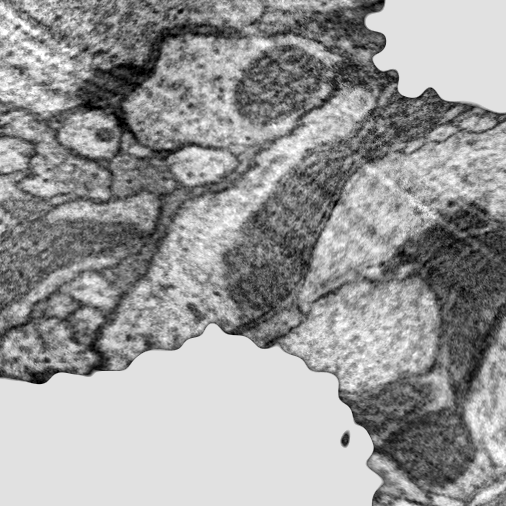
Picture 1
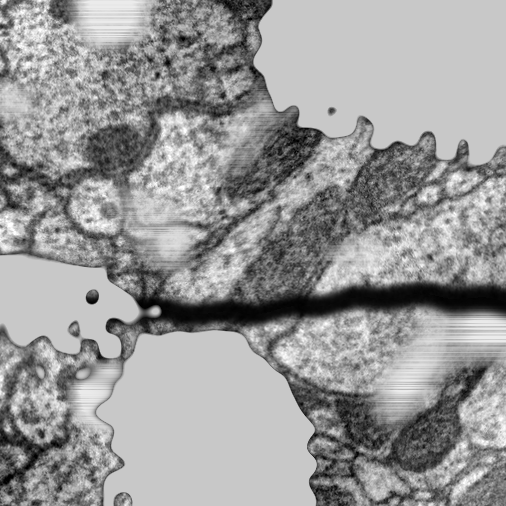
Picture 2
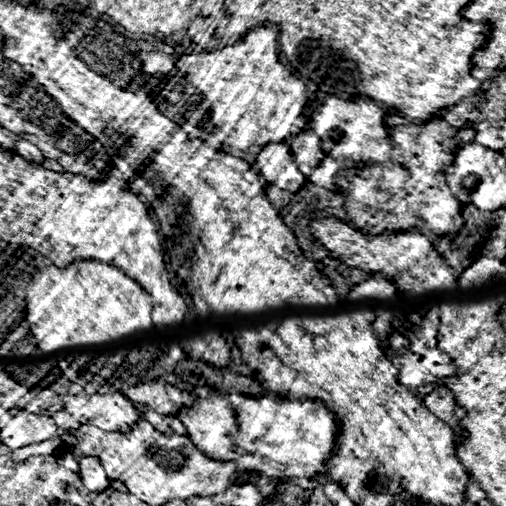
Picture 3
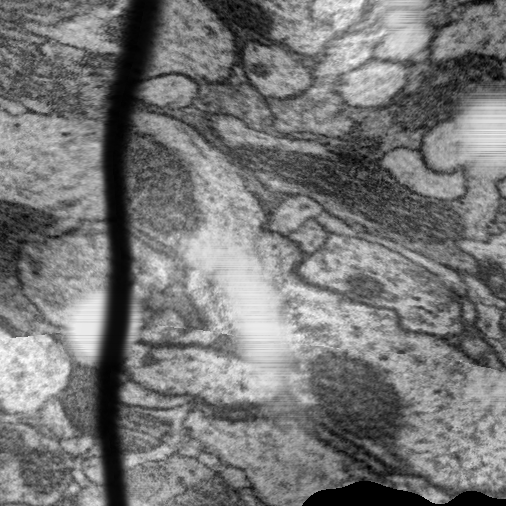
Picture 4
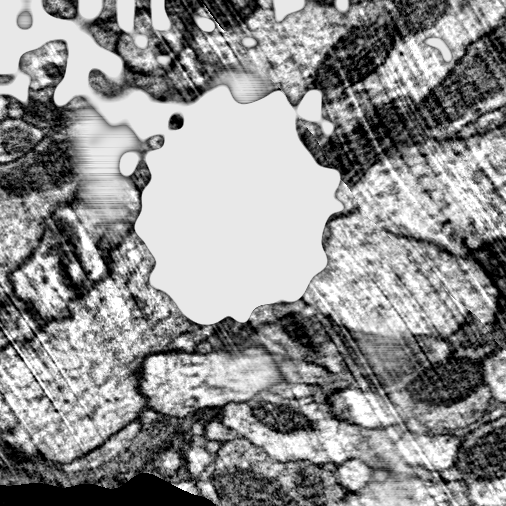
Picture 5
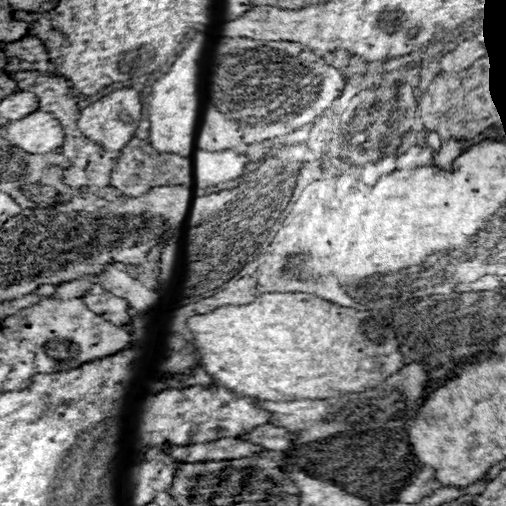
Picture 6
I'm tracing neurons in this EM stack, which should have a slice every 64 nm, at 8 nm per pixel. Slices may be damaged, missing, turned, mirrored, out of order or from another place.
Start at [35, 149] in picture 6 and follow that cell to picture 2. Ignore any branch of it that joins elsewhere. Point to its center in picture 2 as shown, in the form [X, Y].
[8, 232]

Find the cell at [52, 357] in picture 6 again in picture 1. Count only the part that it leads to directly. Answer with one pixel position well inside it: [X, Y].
[35, 364]

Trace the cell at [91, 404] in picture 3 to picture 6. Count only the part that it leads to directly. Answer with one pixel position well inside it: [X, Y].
[322, 495]

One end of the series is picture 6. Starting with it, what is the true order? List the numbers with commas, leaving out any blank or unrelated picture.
6, 4, 1, 2, 5, 3

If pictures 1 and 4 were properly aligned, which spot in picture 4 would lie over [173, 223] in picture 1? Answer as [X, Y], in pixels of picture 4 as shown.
[217, 143]

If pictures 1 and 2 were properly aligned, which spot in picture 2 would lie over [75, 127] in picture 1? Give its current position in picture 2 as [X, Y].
[83, 197]

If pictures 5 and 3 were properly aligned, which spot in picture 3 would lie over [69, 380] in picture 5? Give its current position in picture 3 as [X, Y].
[391, 449]

